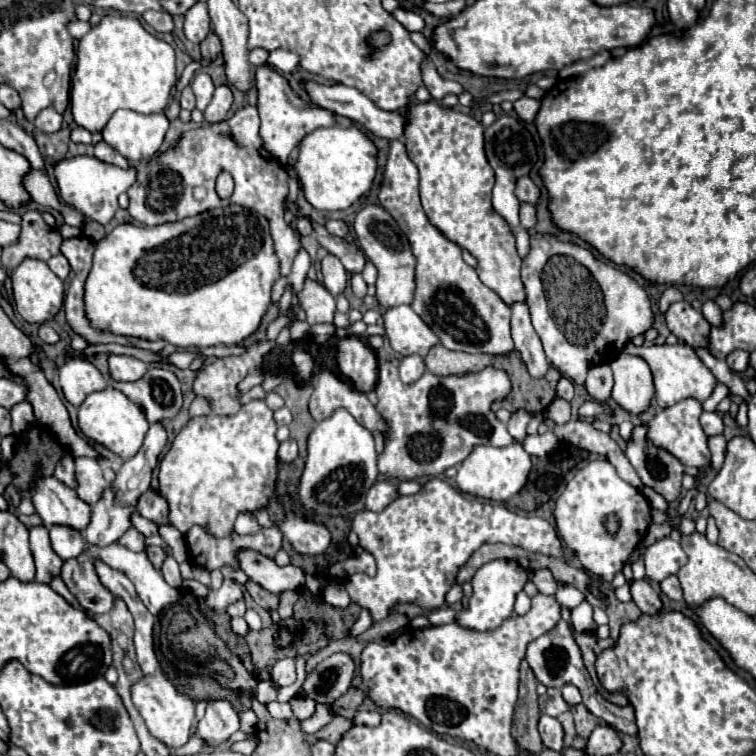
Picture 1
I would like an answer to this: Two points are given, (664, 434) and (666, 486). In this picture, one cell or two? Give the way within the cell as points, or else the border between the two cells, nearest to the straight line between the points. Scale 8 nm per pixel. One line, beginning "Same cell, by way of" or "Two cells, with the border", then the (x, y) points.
Two cells, with the border (647, 423), (647, 436), (650, 437), (653, 444), (666, 448), (683, 464), (701, 470)

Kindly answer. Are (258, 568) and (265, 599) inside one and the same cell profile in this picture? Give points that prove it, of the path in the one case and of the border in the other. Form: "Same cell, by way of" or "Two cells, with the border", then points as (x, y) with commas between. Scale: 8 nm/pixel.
Two cells, with the border (249, 580), (252, 580), (253, 582), (260, 584), (263, 588), (265, 588), (265, 590), (268, 590), (269, 592), (272, 592), (273, 594), (277, 595)

